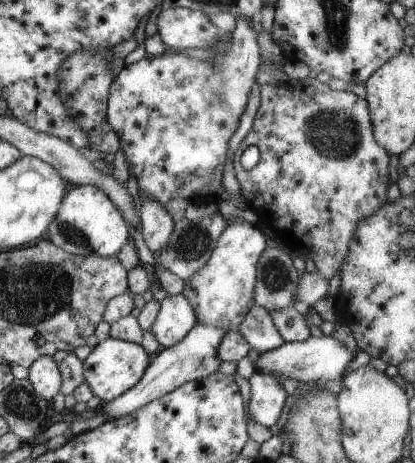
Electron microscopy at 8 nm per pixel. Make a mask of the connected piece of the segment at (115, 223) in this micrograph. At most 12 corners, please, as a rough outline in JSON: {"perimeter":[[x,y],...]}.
{"perimeter":[[72,185],[45,232],[81,257],[117,255],[131,242],[101,189]]}

